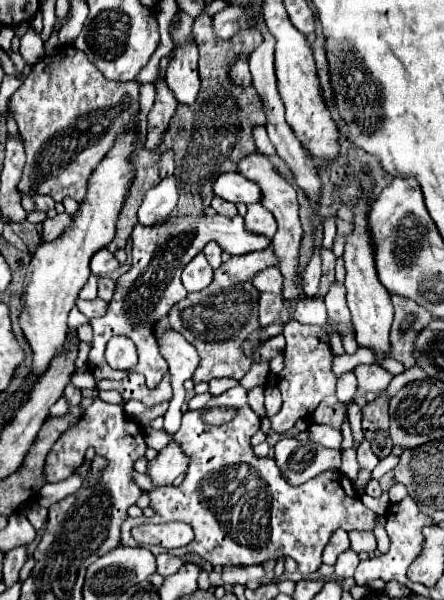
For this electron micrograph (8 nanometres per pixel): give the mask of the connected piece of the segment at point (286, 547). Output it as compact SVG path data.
M237 385L217 397L211 399L211 405L235 405L239 407L237 419L233 419L233 423L227 423L225 427L209 427L205 423L201 423L201 411L187 411L183 415L183 423L181 429L175 433L173 441L177 442L183 453L189 457L189 467L185 473L185 479L179 487L157 487L149 491L149 507L153 507L155 517L151 519L127 519L123 529L121 529L121 543L123 545L137 545L137 541L129 535L133 527L141 525L141 523L165 523L165 521L185 521L193 527L195 531L195 539L191 541L191 545L183 547L183 549L175 549L175 551L165 550L162 547L152 545L151 553L159 555L162 552L170 552L173 555L185 555L189 553L197 553L201 555L205 561L209 561L211 565L259 565L267 559L279 559L279 557L291 557L297 561L299 565L299 573L301 575L311 575L321 567L321 551L327 545L331 533L339 527L343 527L345 531L373 531L375 529L375 521L377 515L367 509L359 495L355 493L353 483L345 477L345 489L341 485L343 475L339 471L327 471L325 475L317 475L315 479L299 485L299 487L291 487L281 473L277 471L277 465L273 463L273 459L257 459L253 455L253 449L249 445L249 439L259 431L259 417L249 409L247 405L247 391Z

